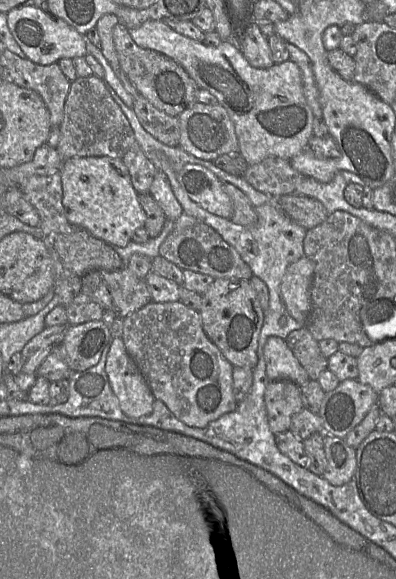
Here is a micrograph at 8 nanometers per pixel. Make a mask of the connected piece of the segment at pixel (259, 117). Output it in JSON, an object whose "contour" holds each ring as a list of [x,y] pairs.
{"contour":[[[148,20],[129,33],[138,46],[164,54],[180,64],[198,88],[209,91],[217,99],[234,124],[238,152],[248,165],[269,156],[290,160],[307,149],[313,135],[314,114],[303,92],[301,71],[293,61],[256,68],[230,39],[218,46],[207,46],[177,33],[162,20]]]}

